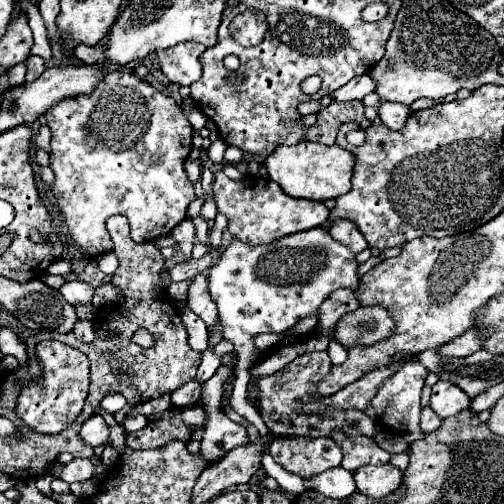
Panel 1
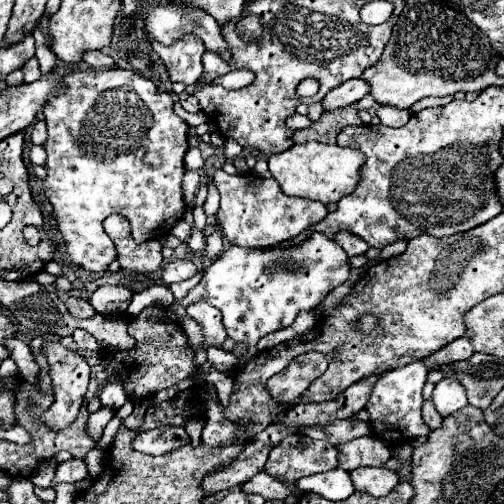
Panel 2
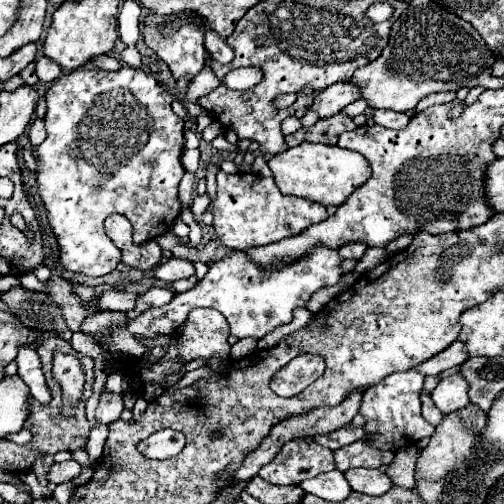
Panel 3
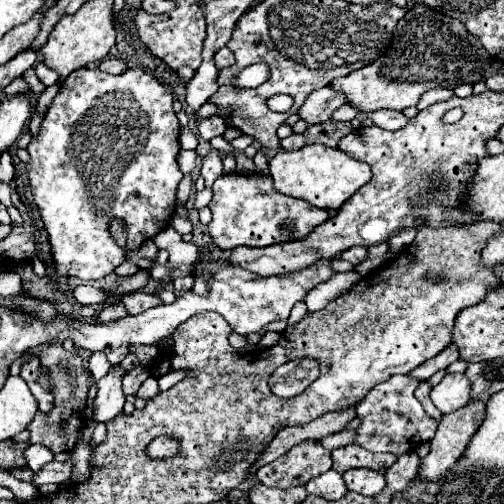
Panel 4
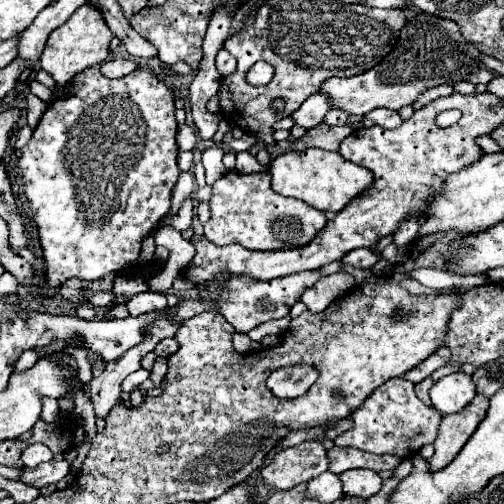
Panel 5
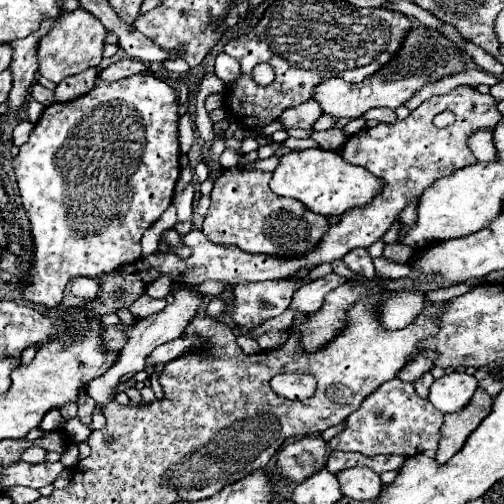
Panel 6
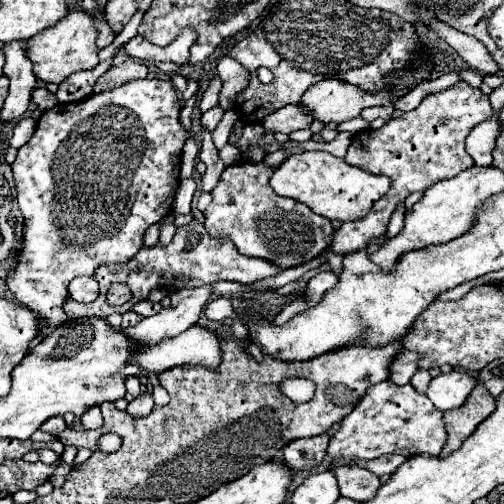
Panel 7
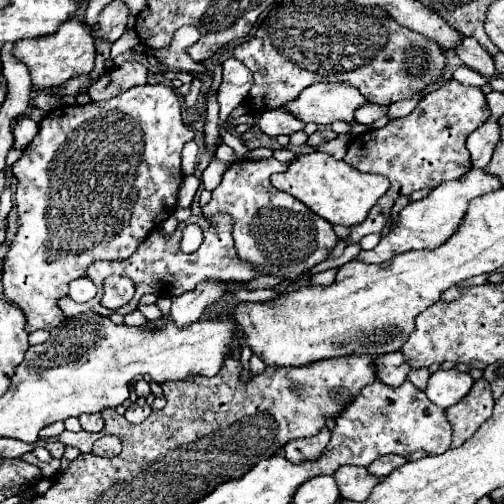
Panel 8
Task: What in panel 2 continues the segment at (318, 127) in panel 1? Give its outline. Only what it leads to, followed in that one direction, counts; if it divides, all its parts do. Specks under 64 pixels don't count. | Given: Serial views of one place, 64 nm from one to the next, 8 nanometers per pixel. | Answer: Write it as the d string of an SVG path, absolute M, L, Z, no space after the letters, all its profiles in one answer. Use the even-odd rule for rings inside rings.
M354 106L340 108L336 112L324 112L322 118L318 122L314 122L310 128L296 130L292 140L294 140L294 144L304 144L304 142L336 144L336 136L346 126L362 126L362 120Z

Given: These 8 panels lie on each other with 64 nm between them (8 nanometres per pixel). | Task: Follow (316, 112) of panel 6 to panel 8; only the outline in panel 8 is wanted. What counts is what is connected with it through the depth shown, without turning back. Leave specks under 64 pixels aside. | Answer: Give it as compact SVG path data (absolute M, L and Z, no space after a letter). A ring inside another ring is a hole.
M272 110L272 112L262 112L262 120L260 114L256 116L256 122L260 126L260 130L272 138L280 136L280 134L292 134L304 128L304 122L294 120L292 114L284 112L284 110Z

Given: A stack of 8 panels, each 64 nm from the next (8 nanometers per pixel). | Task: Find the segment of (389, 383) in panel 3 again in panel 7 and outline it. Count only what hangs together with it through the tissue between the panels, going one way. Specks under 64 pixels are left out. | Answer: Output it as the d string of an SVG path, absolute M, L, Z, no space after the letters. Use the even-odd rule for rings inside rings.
M380 382L368 388L354 410L342 418L340 430L332 436L328 446L328 460L374 460L384 454L402 454L412 458L416 454L438 456L446 444L446 428L442 412L428 400L426 394L414 390L412 384L396 386L392 382Z

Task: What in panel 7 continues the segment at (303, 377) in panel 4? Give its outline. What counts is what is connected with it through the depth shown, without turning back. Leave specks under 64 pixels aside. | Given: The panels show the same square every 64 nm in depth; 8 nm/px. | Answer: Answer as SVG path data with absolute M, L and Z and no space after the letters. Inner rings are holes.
M304 378L286 380L280 384L280 388L292 402L308 402L314 396L314 384Z

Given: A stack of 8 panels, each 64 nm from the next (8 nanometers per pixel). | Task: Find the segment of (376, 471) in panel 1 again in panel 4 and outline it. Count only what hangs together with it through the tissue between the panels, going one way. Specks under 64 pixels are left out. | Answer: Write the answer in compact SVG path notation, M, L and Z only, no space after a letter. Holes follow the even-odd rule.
M348 470L342 478L350 492L358 492L362 496L376 496L386 486L384 476L376 470Z

